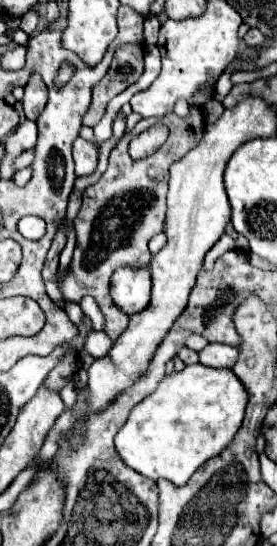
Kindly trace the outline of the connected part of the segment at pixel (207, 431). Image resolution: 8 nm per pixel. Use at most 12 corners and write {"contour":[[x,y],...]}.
{"contour":[[185,366],[115,436],[175,486],[221,454],[249,394],[231,368]]}

